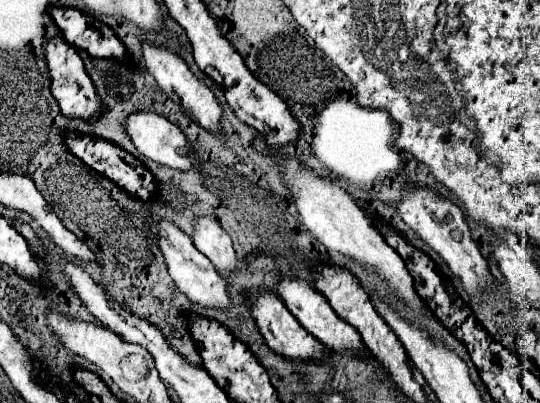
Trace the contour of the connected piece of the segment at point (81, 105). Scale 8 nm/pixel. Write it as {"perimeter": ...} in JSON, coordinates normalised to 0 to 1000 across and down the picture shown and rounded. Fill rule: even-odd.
{"perimeter":[[[93,97],[93,107],[85,112],[85,141],[89,141],[89,166],[93,166],[93,191],[96,191],[93,221],[107,251],[119,290],[152,295],[163,305],[181,300],[196,280],[196,266],[193,266],[170,196],[163,191],[163,181],[156,171],[156,156],[152,156],[144,127],[119,97]]]}

